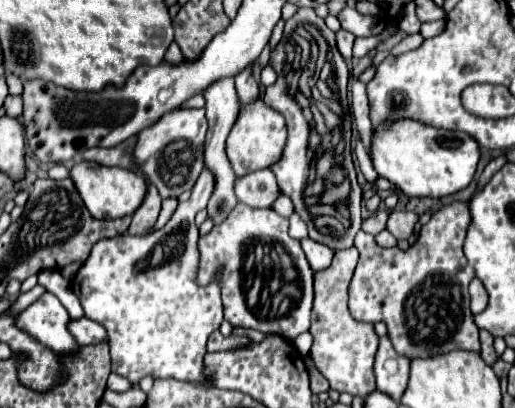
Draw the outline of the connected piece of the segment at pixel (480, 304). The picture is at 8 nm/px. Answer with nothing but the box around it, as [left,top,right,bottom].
[470,278,488,312]

